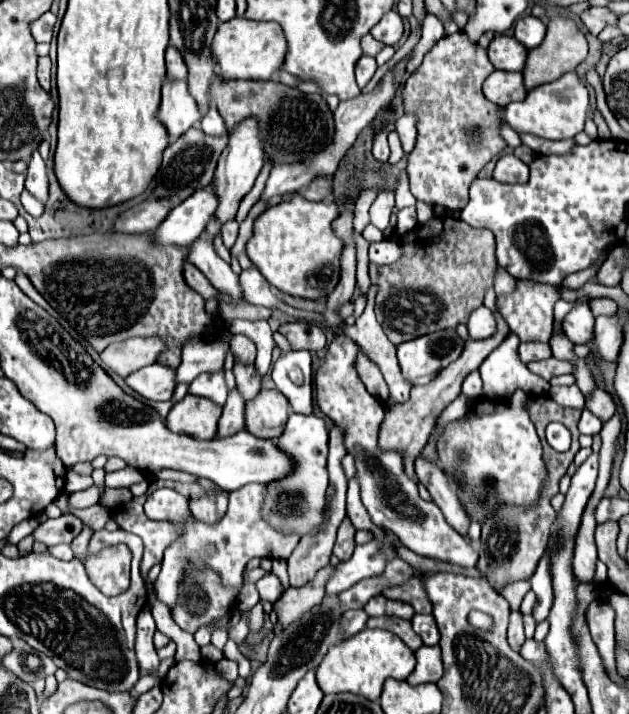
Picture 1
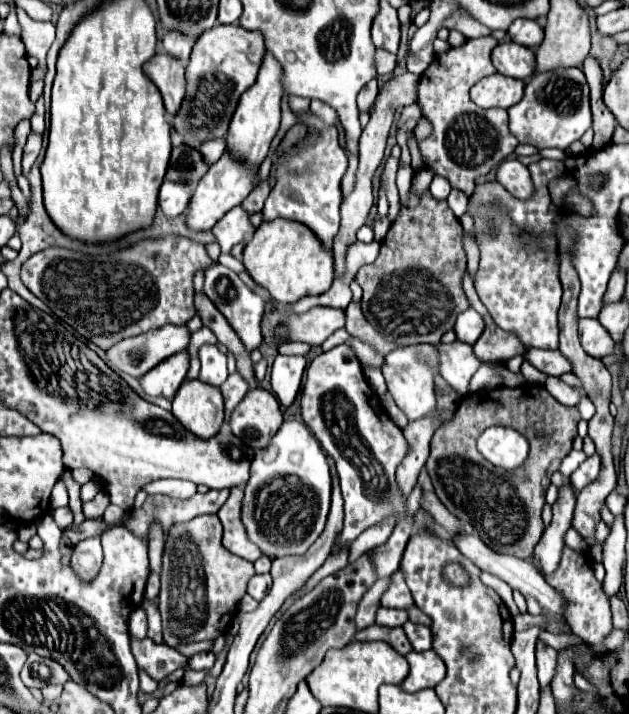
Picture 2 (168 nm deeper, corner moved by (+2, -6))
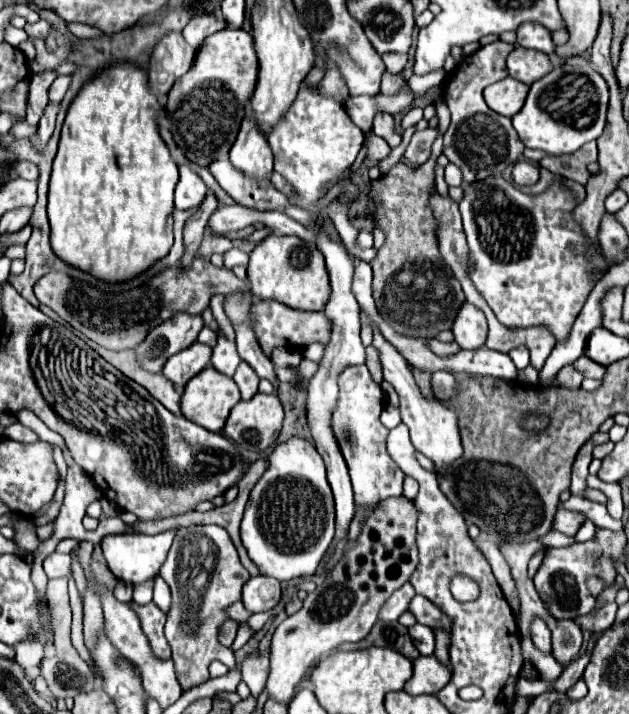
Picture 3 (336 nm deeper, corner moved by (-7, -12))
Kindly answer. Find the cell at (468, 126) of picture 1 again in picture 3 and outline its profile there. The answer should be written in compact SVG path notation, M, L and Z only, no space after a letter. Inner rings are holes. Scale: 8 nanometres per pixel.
M496 40L466 56L464 62L458 64L456 70L446 78L448 84L444 88L444 96L452 112L452 122L444 132L444 154L450 162L460 166L460 170L464 172L464 182L484 180L486 176L500 174L510 162L514 164L524 150L524 144L520 144L510 118L490 110L482 98L482 90L488 84L494 84L508 76L506 58L512 50L514 44Z

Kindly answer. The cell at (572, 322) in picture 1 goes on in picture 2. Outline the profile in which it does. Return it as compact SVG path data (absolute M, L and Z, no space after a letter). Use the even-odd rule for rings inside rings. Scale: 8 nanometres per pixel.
M581 318L579 320L579 340L583 350L593 358L603 358L613 352L613 340L607 330L599 324L597 318Z

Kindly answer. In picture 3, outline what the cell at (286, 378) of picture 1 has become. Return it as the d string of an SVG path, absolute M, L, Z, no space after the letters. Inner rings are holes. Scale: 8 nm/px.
M276 348L276 352L272 352L270 360L276 366L298 366L302 356L296 350L292 350L292 348Z

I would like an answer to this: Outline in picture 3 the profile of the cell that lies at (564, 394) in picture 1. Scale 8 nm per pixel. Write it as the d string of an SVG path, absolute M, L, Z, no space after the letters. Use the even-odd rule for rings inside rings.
M568 364L568 366L560 368L560 372L558 372L558 380L560 380L560 384L562 384L564 388L572 388L572 390L576 390L576 388L580 388L584 376L582 376L580 372L576 372L576 368L572 368L572 364Z

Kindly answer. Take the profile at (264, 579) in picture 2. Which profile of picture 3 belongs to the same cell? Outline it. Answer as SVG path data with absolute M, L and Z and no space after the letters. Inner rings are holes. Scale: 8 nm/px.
M254 576L242 588L242 602L248 612L266 612L280 600L280 582L268 576Z

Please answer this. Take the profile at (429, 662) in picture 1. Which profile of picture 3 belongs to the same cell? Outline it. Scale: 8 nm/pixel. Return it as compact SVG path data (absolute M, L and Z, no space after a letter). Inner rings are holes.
M420 656L412 664L414 664L414 674L404 686L404 692L412 696L438 694L450 682L448 668L442 666L436 660L436 656Z

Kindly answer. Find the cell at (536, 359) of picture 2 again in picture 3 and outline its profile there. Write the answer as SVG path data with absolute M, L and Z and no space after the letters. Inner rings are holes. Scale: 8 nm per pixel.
M580 356L580 358L574 362L574 366L576 366L576 370L580 370L580 372L584 374L584 378L602 378L604 372L606 372L604 366L596 364L596 362L590 360L588 356Z

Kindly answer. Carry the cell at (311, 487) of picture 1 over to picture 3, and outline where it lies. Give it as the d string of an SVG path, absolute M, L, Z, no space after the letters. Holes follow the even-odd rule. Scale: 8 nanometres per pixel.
M290 438L284 444L278 444L270 456L270 468L262 474L258 484L252 488L242 526L240 538L248 552L248 558L256 564L260 576L272 576L276 580L292 580L300 576L312 576L328 550L334 536L334 498L330 484L326 480L326 468L316 452L314 444L302 438Z

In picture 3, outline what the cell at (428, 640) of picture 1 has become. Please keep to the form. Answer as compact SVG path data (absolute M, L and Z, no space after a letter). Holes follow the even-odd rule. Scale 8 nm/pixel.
M414 624L410 628L410 636L414 640L414 646L420 650L422 656L432 656L434 654L434 630L422 624Z

